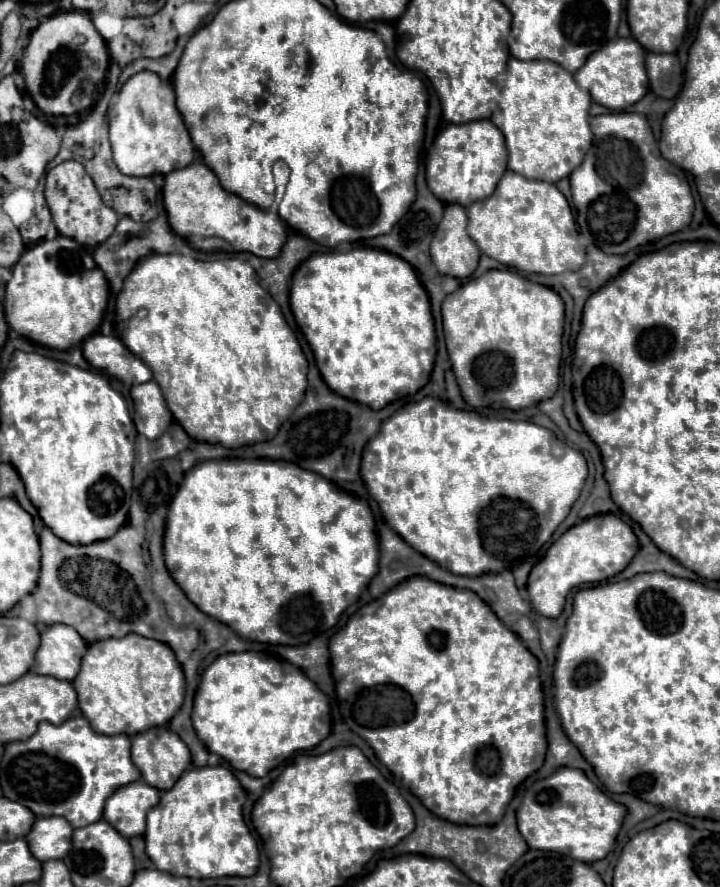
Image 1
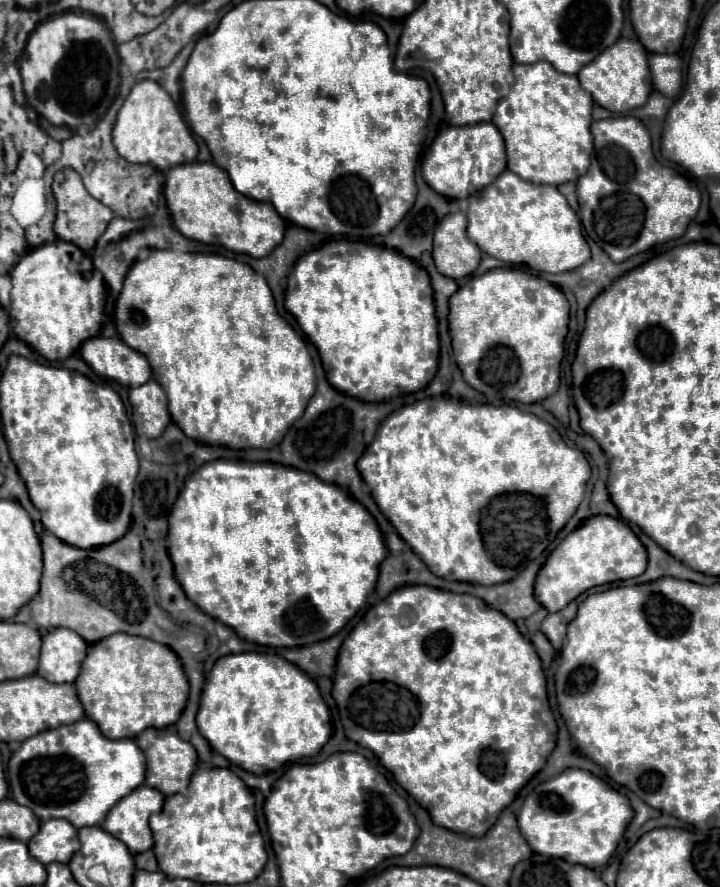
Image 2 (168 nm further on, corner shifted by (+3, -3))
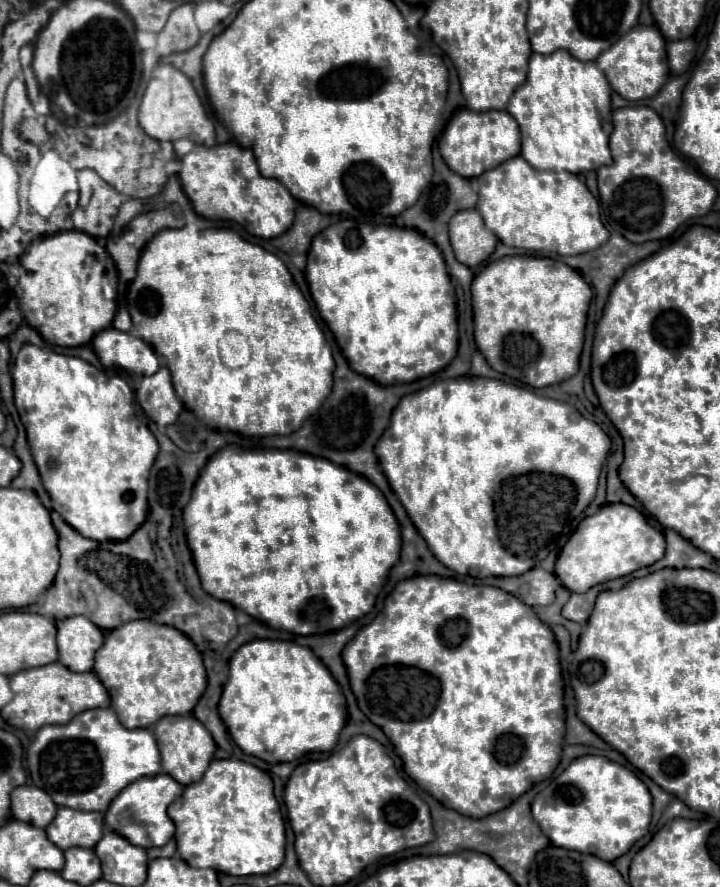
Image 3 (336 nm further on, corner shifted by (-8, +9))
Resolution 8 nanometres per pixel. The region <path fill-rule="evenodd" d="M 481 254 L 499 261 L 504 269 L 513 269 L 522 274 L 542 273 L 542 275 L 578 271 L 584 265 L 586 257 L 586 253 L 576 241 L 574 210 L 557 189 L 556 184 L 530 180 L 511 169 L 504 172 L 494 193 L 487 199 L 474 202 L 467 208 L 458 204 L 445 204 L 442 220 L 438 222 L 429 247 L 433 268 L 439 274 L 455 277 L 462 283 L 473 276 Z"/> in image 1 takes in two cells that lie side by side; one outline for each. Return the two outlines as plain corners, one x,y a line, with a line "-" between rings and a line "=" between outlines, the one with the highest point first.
511,169
499,179
494,193
466,208
468,235
481,254
519,273
556,275
578,271
586,253
576,241
574,210
556,184
530,180
=
445,204
442,220
439,220
429,247
429,255
433,268
439,274
455,277
465,282
473,276
478,267
481,252
473,239
468,235
468,217
466,208
458,204

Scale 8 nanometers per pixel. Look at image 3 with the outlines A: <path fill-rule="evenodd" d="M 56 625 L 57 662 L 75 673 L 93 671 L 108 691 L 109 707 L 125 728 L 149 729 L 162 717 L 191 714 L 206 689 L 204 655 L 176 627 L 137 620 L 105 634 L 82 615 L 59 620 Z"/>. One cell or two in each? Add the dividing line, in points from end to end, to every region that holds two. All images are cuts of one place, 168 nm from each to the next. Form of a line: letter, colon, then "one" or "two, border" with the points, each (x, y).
A: two, border (105, 634), (104, 640), (94, 654), (93, 670)

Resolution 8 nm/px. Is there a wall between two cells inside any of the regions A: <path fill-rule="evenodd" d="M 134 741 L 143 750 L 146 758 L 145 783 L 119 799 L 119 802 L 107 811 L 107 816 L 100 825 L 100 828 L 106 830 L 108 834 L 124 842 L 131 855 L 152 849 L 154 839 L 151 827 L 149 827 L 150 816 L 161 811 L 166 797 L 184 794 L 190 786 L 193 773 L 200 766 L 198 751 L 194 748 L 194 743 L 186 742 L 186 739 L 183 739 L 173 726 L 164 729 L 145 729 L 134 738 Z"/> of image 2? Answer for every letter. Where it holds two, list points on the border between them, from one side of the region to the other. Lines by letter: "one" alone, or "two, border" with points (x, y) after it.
A: two, border (145, 784), (153, 786), (165, 797)

